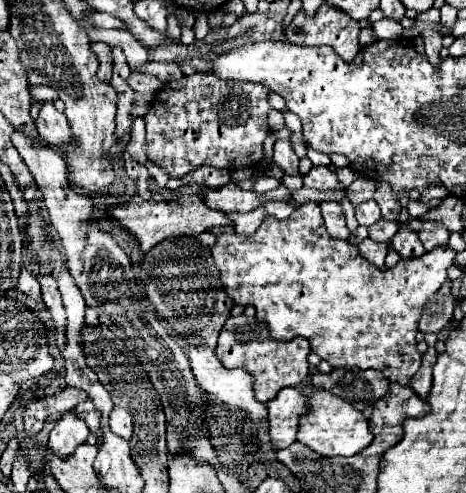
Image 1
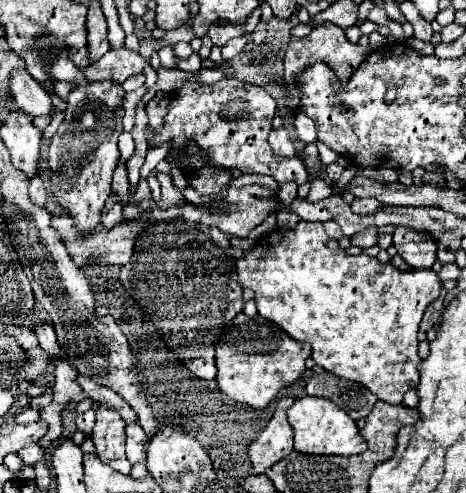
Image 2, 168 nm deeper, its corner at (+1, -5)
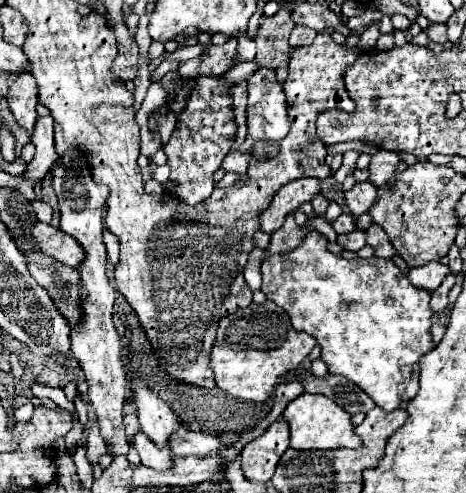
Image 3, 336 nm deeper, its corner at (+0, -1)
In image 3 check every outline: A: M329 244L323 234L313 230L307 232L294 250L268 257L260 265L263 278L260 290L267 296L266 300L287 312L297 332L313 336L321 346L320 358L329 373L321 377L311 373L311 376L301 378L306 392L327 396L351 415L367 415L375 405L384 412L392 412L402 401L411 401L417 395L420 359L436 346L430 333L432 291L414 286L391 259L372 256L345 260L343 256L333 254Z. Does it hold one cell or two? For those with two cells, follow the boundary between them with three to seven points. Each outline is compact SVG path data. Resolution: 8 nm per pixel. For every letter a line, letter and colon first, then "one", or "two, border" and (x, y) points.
A: two, border (329, 373), (344, 375), (354, 382), (375, 404)

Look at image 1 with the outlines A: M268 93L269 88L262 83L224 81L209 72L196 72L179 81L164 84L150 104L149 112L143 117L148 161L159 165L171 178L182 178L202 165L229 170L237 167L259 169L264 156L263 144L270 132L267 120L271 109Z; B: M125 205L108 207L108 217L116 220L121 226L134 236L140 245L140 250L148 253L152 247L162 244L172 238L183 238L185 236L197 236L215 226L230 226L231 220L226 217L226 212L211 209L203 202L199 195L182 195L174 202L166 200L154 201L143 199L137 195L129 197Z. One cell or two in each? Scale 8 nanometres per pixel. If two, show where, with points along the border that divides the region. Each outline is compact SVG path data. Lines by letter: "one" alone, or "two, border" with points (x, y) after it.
A: one
B: one

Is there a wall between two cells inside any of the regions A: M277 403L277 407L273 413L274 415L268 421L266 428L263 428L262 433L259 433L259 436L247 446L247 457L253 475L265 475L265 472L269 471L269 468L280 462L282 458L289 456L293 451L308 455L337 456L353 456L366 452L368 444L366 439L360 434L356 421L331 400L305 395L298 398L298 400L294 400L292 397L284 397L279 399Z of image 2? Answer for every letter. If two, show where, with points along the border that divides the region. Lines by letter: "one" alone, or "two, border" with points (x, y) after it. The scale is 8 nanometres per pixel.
A: two, border (295, 400), (286, 411), (286, 419), (292, 430), (293, 450)

